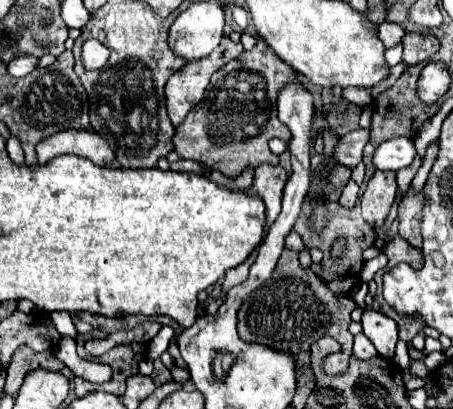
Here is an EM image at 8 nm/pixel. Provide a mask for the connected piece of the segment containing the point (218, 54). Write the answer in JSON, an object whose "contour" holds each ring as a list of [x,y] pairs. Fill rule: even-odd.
{"contour":[[[228,36],[222,38],[218,48],[198,62],[188,62],[182,70],[174,72],[166,82],[166,108],[174,126],[178,126],[186,114],[202,100],[210,76],[242,54],[242,44],[232,42]]]}

